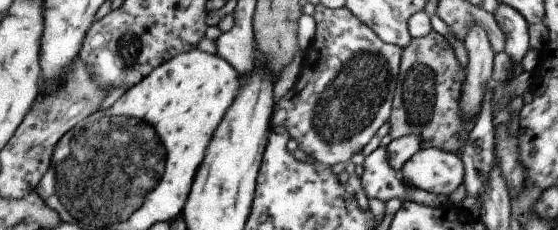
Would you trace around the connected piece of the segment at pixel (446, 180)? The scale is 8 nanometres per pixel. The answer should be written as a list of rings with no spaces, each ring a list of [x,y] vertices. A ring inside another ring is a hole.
[[[421,148],[401,166],[399,179],[427,193],[450,193],[462,183],[464,169],[459,155],[437,148]]]

